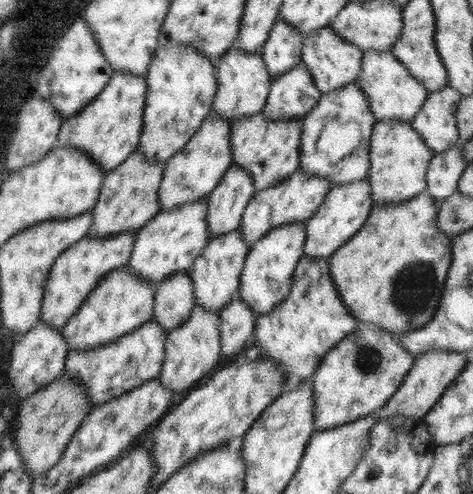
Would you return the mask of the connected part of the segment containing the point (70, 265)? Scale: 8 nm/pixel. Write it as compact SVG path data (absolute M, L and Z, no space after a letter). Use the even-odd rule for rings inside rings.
M123 231L112 238L90 238L85 236L63 251L49 269L44 286L41 321L54 329L62 329L79 310L87 295L111 271L128 265L137 231Z

